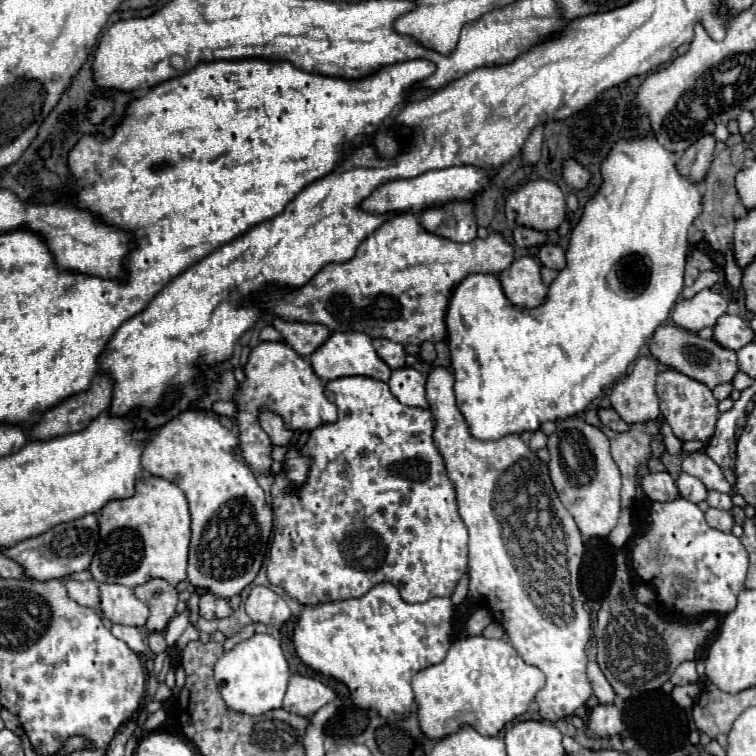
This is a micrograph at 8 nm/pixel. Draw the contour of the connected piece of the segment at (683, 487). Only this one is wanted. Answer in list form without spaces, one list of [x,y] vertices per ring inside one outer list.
[[[680,473],[676,485],[678,485],[680,495],[686,497],[688,501],[692,501],[692,503],[700,503],[700,501],[706,499],[706,493],[708,493],[708,491],[706,491],[704,483],[702,483],[700,479],[688,475],[688,473]]]

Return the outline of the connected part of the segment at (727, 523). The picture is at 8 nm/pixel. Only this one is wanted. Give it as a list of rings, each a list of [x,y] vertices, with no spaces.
[[[710,507],[706,513],[706,523],[718,531],[724,531],[724,533],[730,533],[732,531],[732,525],[734,525],[734,519],[732,519],[732,513],[730,511],[722,511],[722,509],[714,509]]]

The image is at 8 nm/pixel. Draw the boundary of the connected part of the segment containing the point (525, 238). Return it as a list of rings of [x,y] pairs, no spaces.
[[[516,227],[512,237],[518,247],[534,247],[534,245],[540,245],[546,241],[544,233],[536,231],[536,229],[526,229],[526,227]]]

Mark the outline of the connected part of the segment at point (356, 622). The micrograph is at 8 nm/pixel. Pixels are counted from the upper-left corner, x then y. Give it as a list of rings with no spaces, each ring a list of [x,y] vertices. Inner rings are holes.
[[[380,583],[358,599],[304,605],[298,625],[294,629],[292,641],[294,641],[298,657],[308,667],[348,685],[356,707],[376,709],[383,718],[387,719],[391,712],[395,714],[410,712],[414,702],[414,693],[410,683],[412,677],[418,671],[424,671],[426,667],[444,661],[448,647],[450,647],[452,609],[454,607],[452,607],[450,597],[436,597],[426,603],[410,605],[402,601],[402,597],[398,595],[398,589],[392,583]]]

